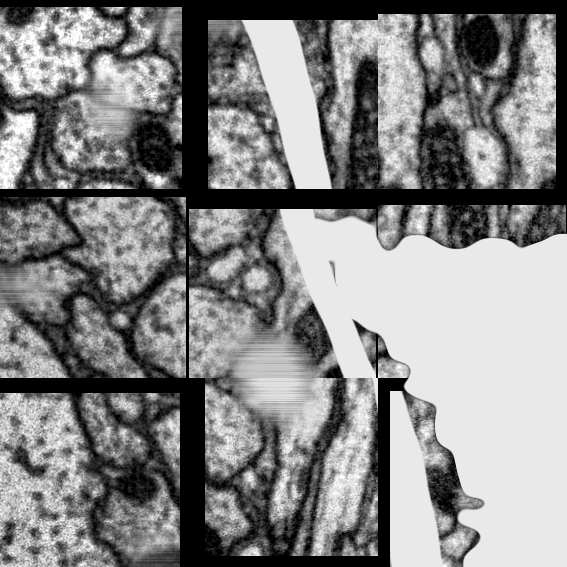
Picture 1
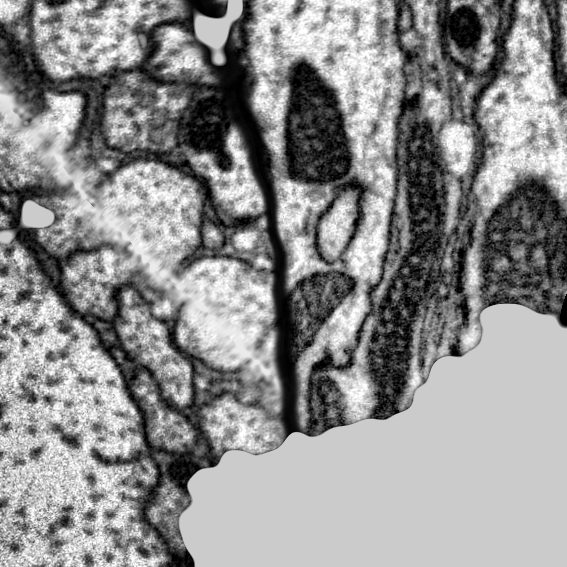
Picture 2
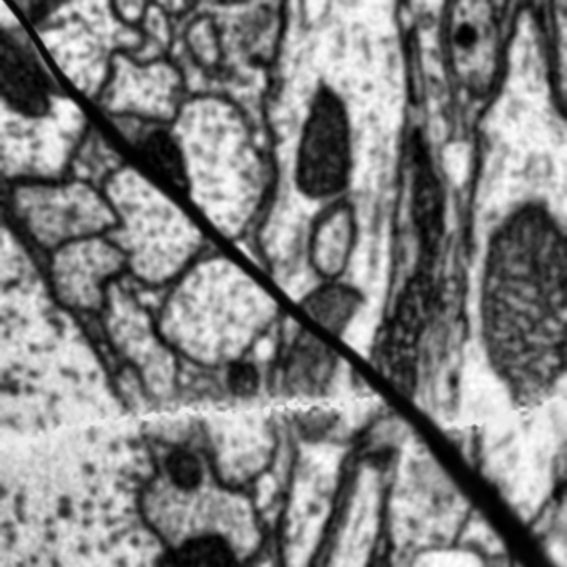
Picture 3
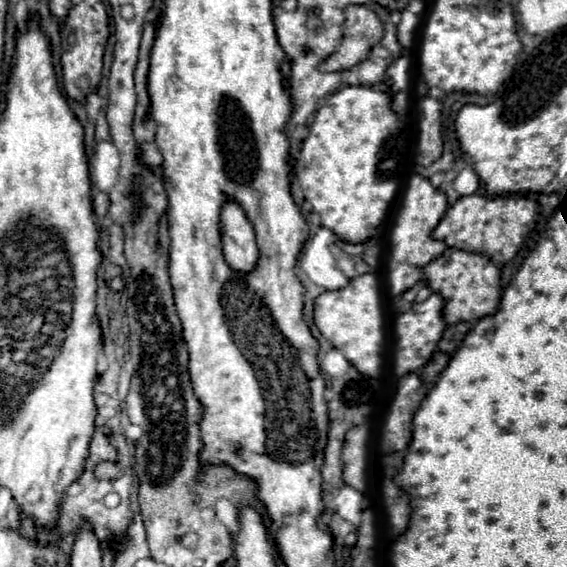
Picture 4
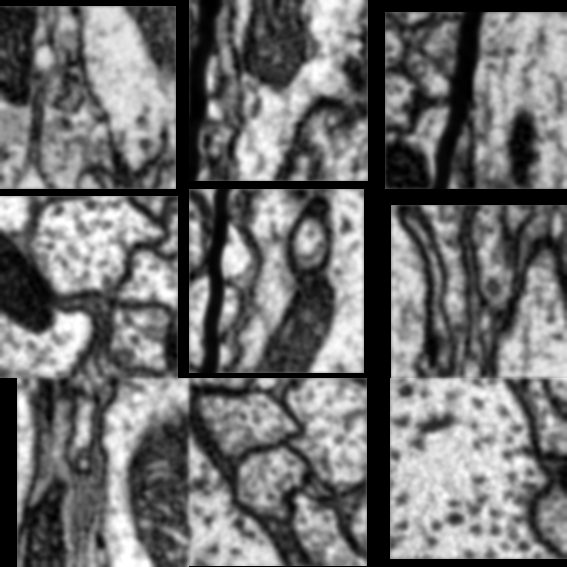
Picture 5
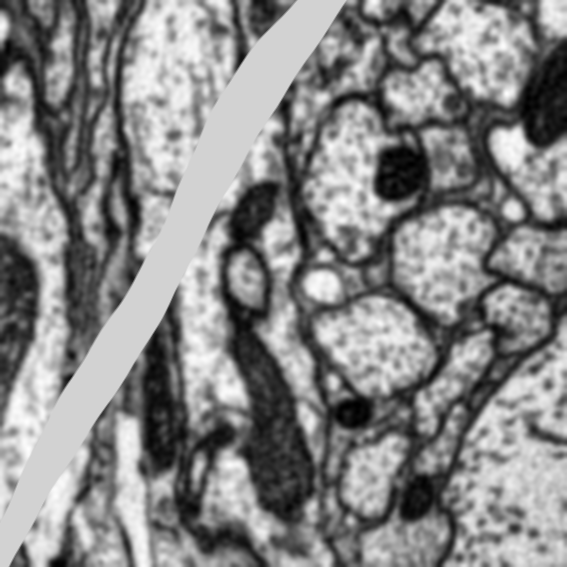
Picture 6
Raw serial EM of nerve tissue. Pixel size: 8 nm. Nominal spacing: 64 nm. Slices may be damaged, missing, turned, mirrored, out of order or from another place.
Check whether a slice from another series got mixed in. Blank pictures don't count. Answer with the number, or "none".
none

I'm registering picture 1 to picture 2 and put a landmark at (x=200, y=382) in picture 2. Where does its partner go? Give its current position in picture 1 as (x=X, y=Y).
(x=151, y=399)

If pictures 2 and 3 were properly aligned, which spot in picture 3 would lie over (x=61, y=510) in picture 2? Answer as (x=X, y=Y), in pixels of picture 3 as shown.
(x=57, y=499)

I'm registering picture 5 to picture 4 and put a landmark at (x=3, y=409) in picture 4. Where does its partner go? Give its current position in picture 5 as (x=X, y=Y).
(x=169, y=34)

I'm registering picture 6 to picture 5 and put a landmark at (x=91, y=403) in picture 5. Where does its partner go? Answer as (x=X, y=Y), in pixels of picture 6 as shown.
(x=78, y=201)

